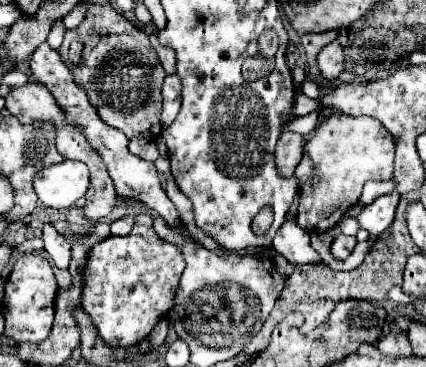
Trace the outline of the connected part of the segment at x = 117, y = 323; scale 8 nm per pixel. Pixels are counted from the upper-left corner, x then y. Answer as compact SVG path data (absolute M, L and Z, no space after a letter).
M138 214L128 236L108 236L92 246L84 272L82 308L110 348L136 346L174 306L182 270L184 258L180 248L154 234L150 214Z

